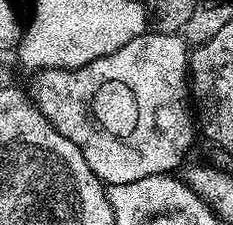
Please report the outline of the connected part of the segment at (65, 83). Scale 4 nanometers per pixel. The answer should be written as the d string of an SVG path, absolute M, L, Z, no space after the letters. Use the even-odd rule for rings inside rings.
M145 31L116 54L94 59L77 69L41 69L33 77L36 90L31 90L30 100L53 127L82 151L90 171L105 186L156 179L171 174L183 163L184 152L192 141L192 129L194 133L194 113L186 96L190 49L183 36Z

